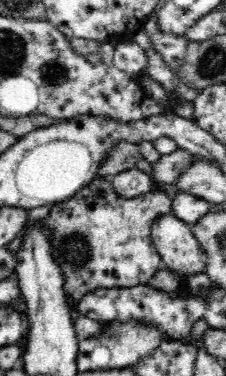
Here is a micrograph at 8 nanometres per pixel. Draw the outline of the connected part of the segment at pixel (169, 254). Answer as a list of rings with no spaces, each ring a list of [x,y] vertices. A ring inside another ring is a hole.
[[[172,212],[161,214],[159,218],[155,218],[151,222],[151,234],[149,235],[151,235],[153,246],[161,255],[163,267],[167,273],[181,274],[185,278],[189,273],[206,271],[206,264],[201,261],[203,258],[199,255],[200,244],[193,234],[191,225],[177,218]]]

